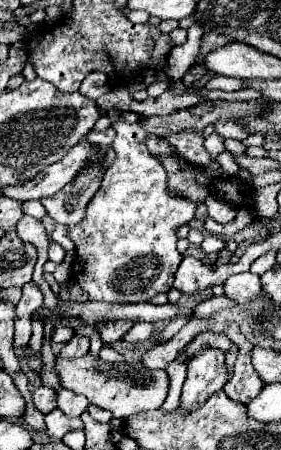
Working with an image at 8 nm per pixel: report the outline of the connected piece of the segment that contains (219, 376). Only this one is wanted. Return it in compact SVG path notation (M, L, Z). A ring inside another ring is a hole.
M204 349L200 355L190 359L188 377L180 395L180 409L184 413L196 411L208 399L208 393L224 389L228 373L224 367L224 353L216 349Z

